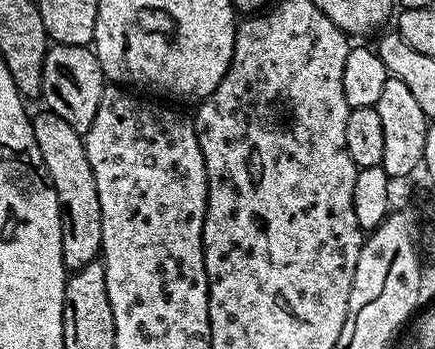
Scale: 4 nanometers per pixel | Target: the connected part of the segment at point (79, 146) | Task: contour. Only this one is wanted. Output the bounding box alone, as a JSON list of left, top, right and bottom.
[32,109,101,272]

